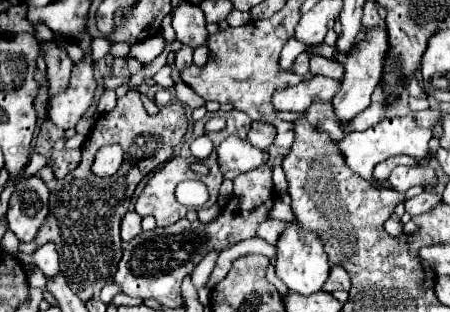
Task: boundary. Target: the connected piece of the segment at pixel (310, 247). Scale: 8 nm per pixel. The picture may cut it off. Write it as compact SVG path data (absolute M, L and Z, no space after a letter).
M291 225L283 231L281 239L277 241L277 277L289 287L289 291L295 291L299 295L313 295L323 289L327 277L329 277L329 261L323 253L321 241L311 233L305 231L301 225Z

